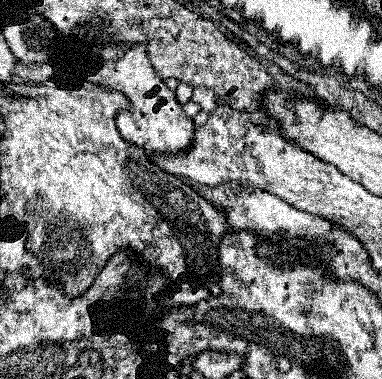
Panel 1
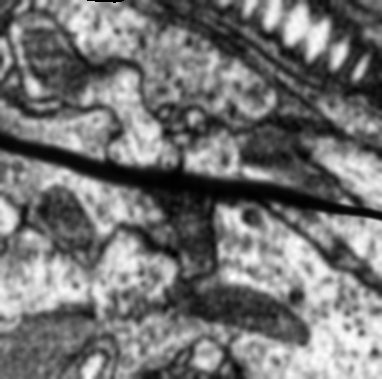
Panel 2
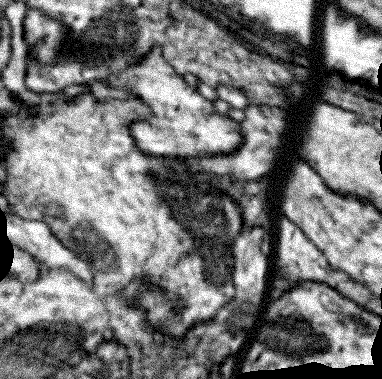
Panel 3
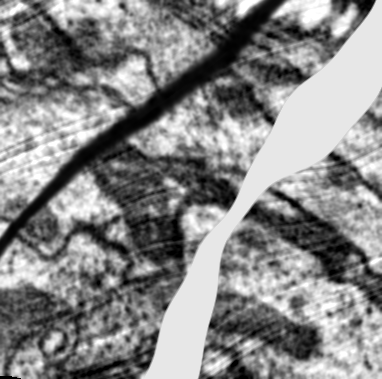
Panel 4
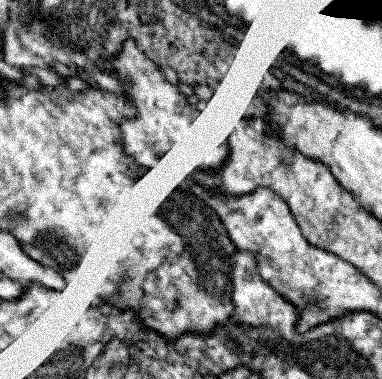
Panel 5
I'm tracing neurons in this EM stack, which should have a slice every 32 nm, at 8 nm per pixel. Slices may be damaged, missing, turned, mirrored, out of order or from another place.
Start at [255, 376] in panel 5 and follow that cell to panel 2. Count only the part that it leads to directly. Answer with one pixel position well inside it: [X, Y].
[207, 358]

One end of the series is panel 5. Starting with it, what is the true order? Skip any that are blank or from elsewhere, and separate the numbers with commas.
5, 3, 1, 4, 2

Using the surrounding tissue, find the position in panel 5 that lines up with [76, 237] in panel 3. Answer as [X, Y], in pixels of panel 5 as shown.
[36, 242]

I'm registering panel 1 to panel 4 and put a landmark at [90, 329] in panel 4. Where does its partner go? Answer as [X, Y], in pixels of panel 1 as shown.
[115, 361]

